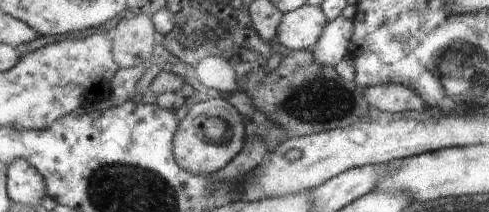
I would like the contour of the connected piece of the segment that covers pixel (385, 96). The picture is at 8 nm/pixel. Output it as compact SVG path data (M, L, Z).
M375 85L364 90L367 102L372 108L379 111L397 114L407 110L425 110L424 100L413 90L405 85Z

